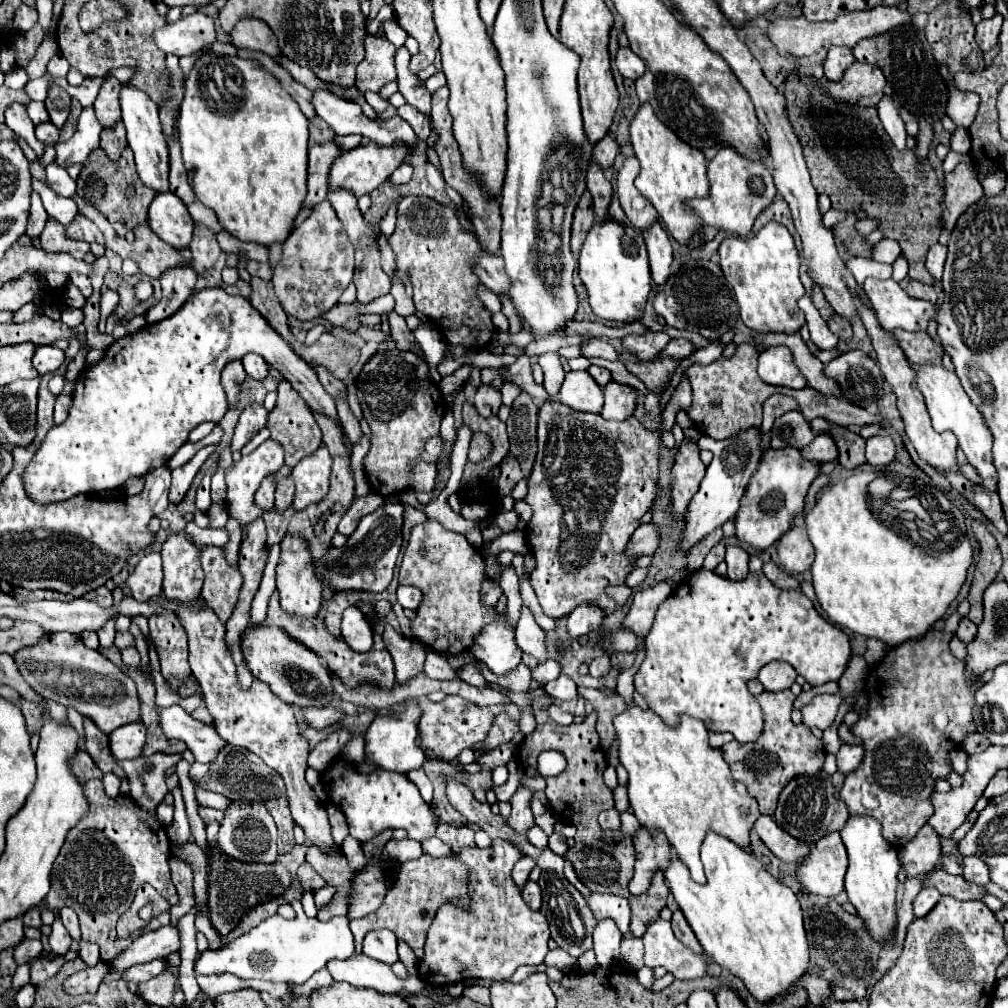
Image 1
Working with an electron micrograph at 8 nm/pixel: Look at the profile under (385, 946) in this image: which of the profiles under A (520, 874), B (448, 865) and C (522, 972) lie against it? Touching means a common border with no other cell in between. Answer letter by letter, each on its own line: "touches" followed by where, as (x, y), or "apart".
A: apart
B: touches (377, 930)
C: apart

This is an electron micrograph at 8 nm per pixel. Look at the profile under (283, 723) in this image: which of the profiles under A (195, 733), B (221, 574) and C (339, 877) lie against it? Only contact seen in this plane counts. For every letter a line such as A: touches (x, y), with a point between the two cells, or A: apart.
A: touches (219, 734)
B: touches (217, 615)
C: touches (324, 850)

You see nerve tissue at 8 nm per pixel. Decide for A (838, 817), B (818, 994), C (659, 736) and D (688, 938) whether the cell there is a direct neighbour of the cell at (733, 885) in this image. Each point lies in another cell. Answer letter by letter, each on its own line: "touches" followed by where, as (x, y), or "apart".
A: apart
B: touches (797, 979)
C: touches (700, 858)
D: touches (693, 932)

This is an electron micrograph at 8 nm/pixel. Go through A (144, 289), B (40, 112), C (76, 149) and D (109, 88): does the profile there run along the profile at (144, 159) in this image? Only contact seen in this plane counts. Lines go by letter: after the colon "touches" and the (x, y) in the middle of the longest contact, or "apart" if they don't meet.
A: apart
B: apart
C: apart
D: touches (119, 102)

